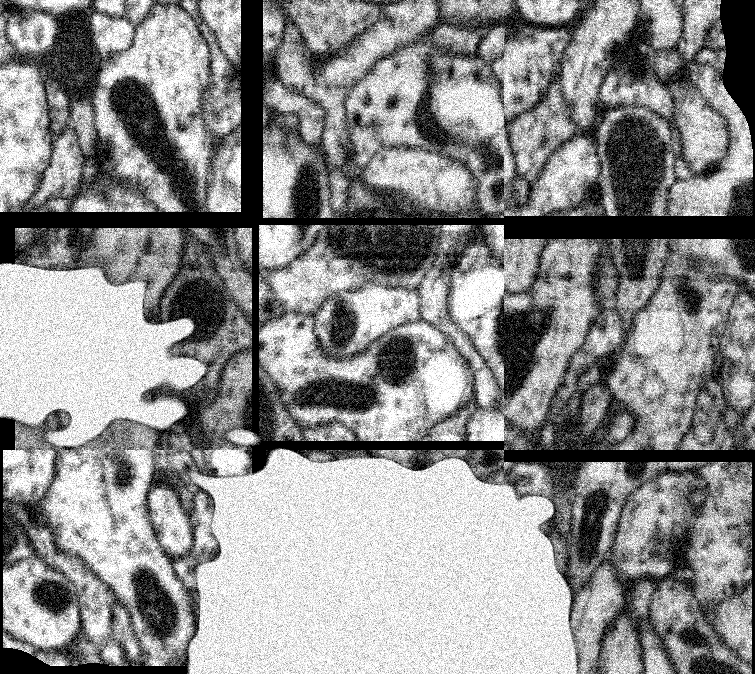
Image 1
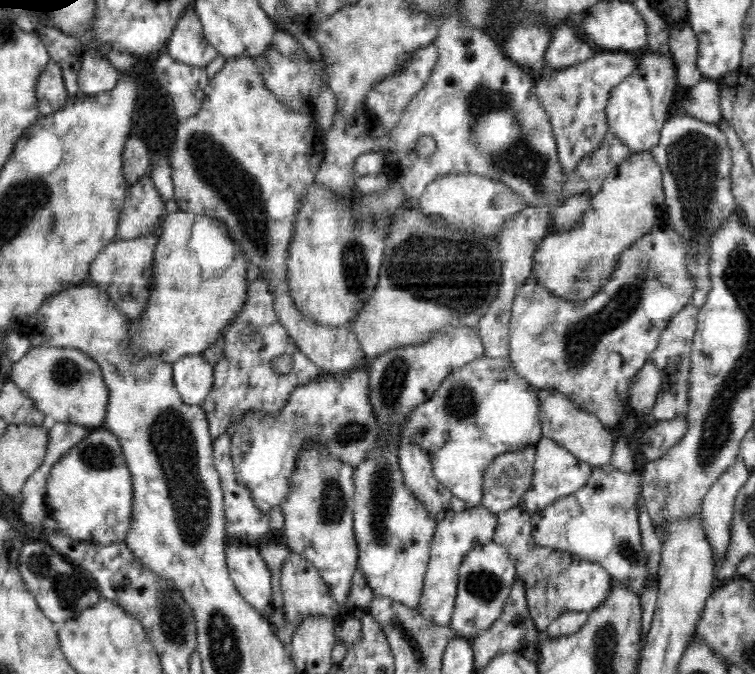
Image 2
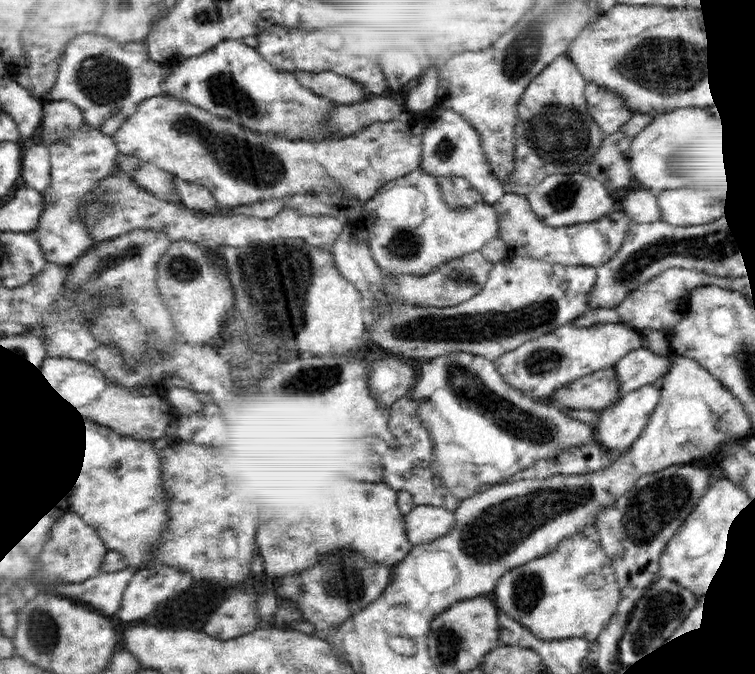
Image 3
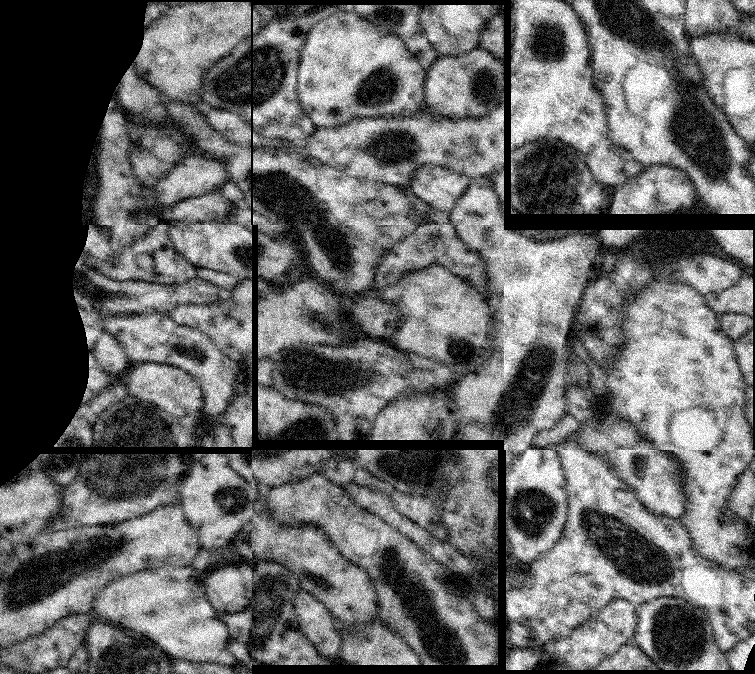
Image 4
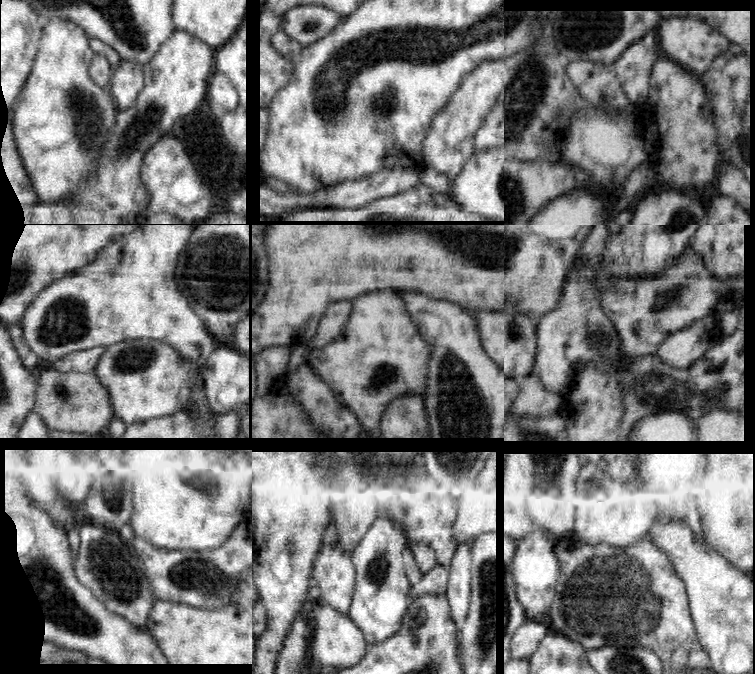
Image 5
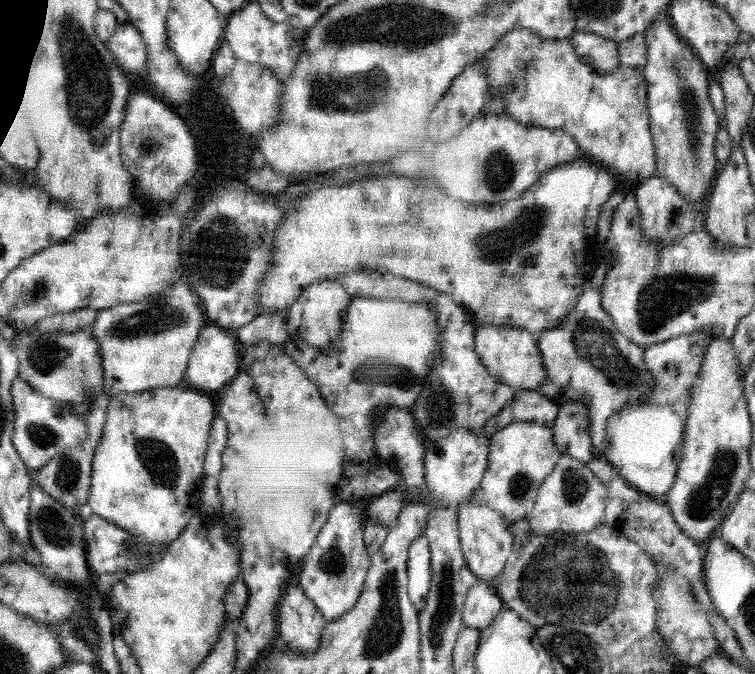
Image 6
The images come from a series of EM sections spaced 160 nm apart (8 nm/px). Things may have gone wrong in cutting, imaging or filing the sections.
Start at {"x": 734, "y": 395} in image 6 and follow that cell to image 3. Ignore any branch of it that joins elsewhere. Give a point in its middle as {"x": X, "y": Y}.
{"x": 470, "y": 17}

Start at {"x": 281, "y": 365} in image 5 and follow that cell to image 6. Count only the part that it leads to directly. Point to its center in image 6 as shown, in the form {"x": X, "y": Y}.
{"x": 271, "y": 328}

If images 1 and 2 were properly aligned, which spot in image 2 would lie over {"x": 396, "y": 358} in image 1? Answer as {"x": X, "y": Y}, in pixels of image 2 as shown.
{"x": 454, "y": 391}

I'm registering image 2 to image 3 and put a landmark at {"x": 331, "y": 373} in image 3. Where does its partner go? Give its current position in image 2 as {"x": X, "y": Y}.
{"x": 364, "y": 311}

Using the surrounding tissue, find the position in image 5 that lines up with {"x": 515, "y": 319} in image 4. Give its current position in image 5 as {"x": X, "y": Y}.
{"x": 334, "y": 260}

